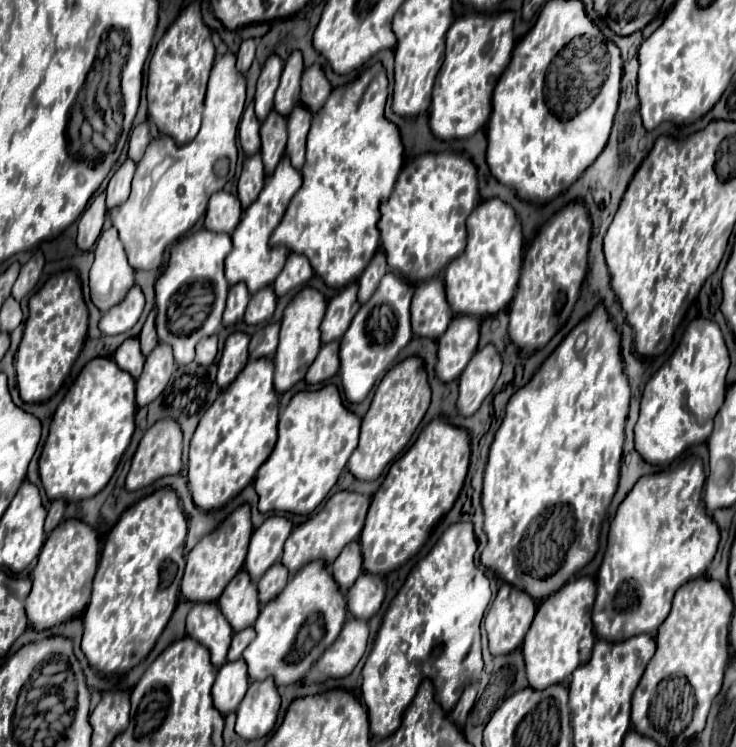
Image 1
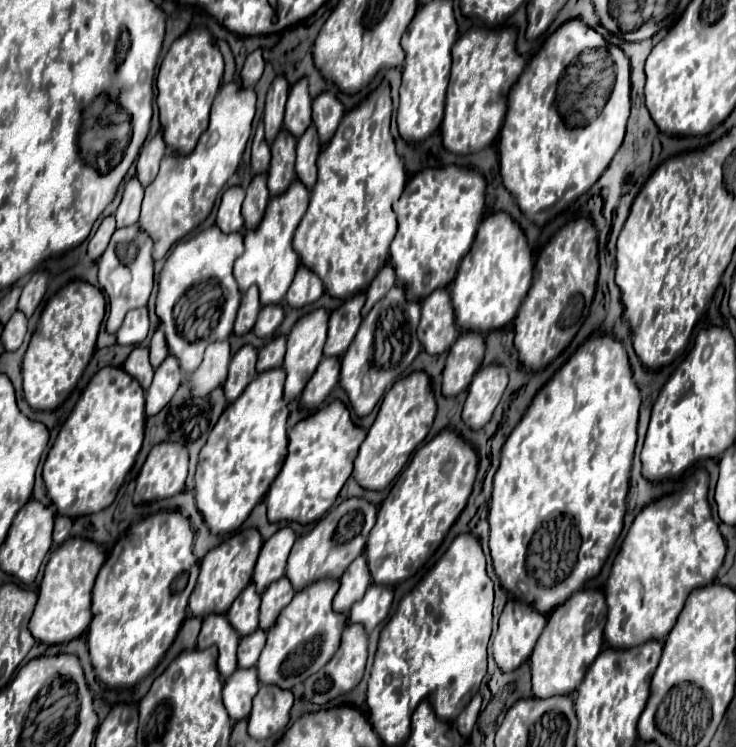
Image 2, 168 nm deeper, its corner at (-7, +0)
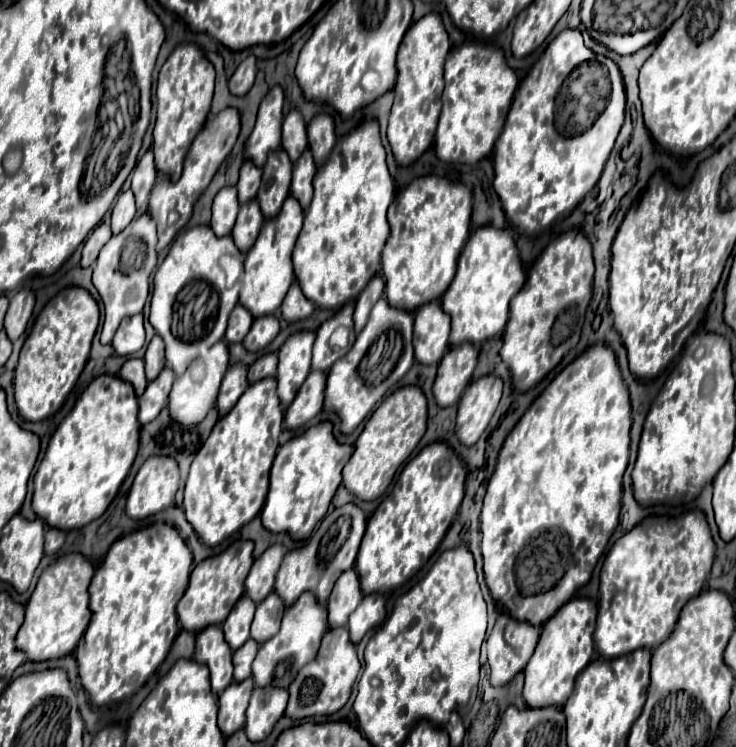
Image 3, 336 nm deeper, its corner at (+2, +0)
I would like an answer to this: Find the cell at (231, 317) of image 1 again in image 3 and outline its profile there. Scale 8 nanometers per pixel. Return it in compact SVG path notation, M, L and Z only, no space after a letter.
M235 305L233 313L229 315L229 325L227 325L227 333L225 339L229 343L239 343L245 339L245 333L249 331L253 323L253 315L243 307L243 305Z

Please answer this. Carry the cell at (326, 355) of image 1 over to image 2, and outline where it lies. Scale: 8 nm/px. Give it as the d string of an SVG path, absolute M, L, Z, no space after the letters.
M324 357L320 361L316 373L312 375L312 379L308 381L308 385L302 391L300 407L308 409L308 411L318 409L326 401L326 397L330 395L334 385L338 383L338 375L340 375L340 359Z

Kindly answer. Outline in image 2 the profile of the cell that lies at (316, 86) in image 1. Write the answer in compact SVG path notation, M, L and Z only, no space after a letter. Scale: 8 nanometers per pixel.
M322 93L312 103L312 121L318 129L318 135L322 137L322 145L330 141L334 135L334 129L338 127L340 119L344 115L342 103L332 93Z

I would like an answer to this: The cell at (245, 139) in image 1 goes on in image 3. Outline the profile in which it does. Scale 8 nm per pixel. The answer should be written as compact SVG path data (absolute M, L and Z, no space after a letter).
M247 159L247 161L243 163L243 167L241 167L239 183L237 183L239 203L245 203L245 201L253 199L253 197L257 195L259 183L261 183L261 167L257 167L251 159Z

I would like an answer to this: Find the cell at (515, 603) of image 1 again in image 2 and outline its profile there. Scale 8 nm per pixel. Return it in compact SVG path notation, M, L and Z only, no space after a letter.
M508 601L498 623L498 633L492 641L496 665L510 673L530 659L532 649L546 627L546 617L522 601Z

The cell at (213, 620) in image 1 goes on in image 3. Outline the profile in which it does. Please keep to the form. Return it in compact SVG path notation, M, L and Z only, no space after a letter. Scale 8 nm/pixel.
M209 625L197 633L195 657L197 663L203 663L211 671L213 693L221 693L229 681L233 681L233 665L231 665L231 649L223 639L219 625Z

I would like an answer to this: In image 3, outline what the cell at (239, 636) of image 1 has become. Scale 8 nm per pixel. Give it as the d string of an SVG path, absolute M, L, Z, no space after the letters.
M253 639L245 641L245 645L241 649L233 651L233 665L235 665L233 677L237 681L243 681L245 677L251 675L251 663L253 663L257 651L259 651L259 643L253 641Z

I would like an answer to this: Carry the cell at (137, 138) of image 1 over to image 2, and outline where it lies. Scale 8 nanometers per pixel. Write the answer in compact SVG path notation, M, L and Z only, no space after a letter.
M160 133L142 145L140 157L136 163L138 181L142 183L142 187L146 187L146 185L150 185L150 181L154 181L164 155L166 155L166 143L164 143Z

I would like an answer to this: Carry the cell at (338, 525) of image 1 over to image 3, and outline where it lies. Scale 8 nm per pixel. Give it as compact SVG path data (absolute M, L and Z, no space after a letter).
M355 503L341 505L341 507L333 509L331 513L327 513L323 517L323 521L319 523L319 527L311 533L307 543L299 549L289 551L283 557L281 569L279 569L277 579L275 579L275 591L285 601L285 605L291 605L293 601L297 601L297 597L303 591L315 593L317 601L321 605L325 605L339 573L353 567L361 537L365 533L365 525L367 525L367 515Z

